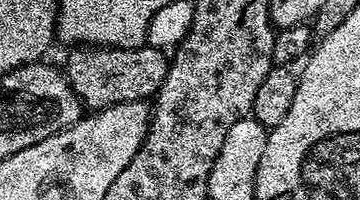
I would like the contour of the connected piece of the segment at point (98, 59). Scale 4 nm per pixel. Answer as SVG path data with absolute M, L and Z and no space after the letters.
M77 46L72 49L63 71L86 109L110 108L123 102L148 101L156 97L163 78L167 78L170 57L160 48L98 48Z

